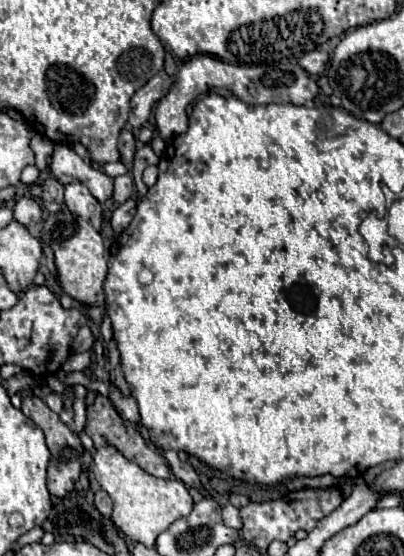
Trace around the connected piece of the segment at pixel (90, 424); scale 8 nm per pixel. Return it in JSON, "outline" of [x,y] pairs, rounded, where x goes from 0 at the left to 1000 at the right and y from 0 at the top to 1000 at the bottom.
{"outline":[[[248,730],[218,734],[213,770],[208,770],[208,773],[213,773],[218,784],[233,791],[233,802],[238,802],[238,806],[243,806],[243,802],[277,799],[277,802],[292,806],[317,827],[337,831],[337,835],[342,835],[351,845],[361,845],[366,853],[376,853],[376,856],[386,856],[386,860],[421,860],[421,856],[426,856],[416,835],[406,831],[406,824],[401,824],[386,809],[376,809],[376,806],[361,802],[356,788],[351,788],[347,777],[337,773],[337,766],[332,766],[327,759],[307,759],[307,755],[282,741],[282,730],[267,730],[262,737],[257,737],[257,734],[248,737]]]}

